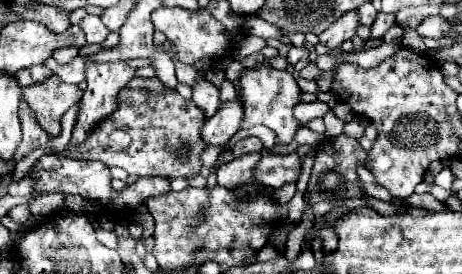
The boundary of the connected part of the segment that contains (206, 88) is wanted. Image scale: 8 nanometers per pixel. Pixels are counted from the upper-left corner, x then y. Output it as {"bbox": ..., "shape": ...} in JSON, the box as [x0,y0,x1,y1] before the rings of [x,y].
{"bbox":[193,79,221,119],"shape":[[[199,79],[193,85],[193,103],[205,111],[205,119],[213,117],[221,105],[217,87],[213,83],[209,83],[207,79]]]}

